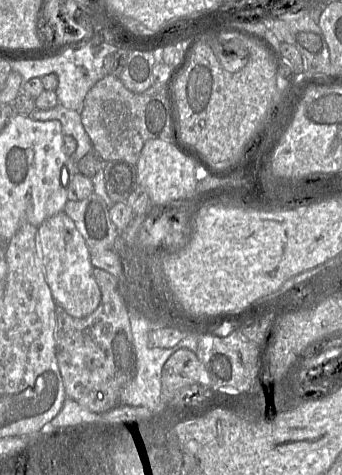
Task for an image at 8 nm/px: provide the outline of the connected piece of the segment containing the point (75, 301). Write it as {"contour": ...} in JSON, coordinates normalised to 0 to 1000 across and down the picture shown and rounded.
{"contour":[[[181,444],[132,463],[111,491],[126,566],[164,642],[219,669],[263,663],[295,636],[295,611],[272,577],[266,528],[216,465]]]}

